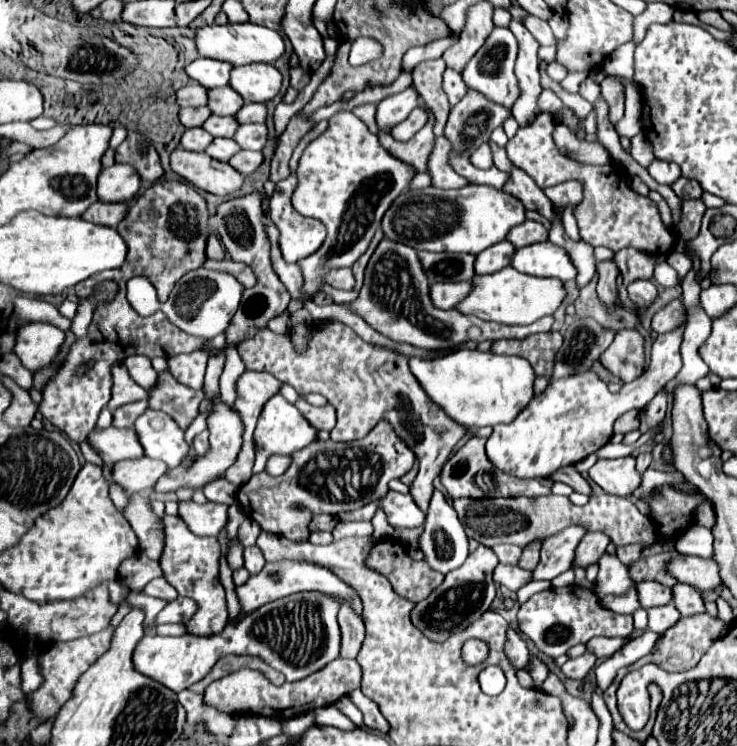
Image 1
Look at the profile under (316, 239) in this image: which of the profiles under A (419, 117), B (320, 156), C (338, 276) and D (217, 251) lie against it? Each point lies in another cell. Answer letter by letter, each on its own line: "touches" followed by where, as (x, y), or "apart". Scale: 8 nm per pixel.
A: apart
B: touches (308, 217)
C: apart
D: apart

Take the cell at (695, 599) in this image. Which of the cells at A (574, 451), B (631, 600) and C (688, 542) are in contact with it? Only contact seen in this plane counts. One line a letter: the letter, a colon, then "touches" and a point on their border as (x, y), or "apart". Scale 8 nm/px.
A: apart
B: apart
C: apart

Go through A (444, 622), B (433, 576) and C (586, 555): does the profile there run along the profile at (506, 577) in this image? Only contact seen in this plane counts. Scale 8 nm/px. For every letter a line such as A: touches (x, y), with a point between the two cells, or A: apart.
A: touches (492, 573)
B: apart
C: apart

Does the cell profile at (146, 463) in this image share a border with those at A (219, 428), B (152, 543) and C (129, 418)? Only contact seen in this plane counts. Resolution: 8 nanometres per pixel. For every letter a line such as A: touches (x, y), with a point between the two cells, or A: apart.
A: touches (158, 480)
B: touches (138, 493)
C: apart

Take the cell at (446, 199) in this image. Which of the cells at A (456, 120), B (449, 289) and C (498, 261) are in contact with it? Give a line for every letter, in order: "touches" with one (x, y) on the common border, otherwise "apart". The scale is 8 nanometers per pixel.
A: touches (486, 184)
B: apart
C: touches (490, 246)

